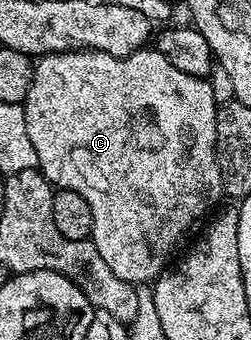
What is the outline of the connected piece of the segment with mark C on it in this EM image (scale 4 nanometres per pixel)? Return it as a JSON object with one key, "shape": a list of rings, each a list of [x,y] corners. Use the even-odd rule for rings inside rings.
{"shape":[[[144,46],[128,56],[114,56],[104,52],[54,52],[48,56],[38,57],[31,70],[29,94],[22,102],[25,110],[25,127],[29,129],[29,139],[33,142],[33,150],[37,150],[38,171],[56,189],[73,190],[89,202],[89,210],[93,210],[93,230],[90,241],[97,246],[101,258],[117,278],[132,286],[143,286],[154,281],[168,267],[172,259],[171,251],[179,244],[179,239],[218,202],[224,199],[223,178],[218,168],[215,155],[215,139],[217,126],[215,119],[219,109],[213,98],[213,90],[207,78],[185,74],[185,70],[177,70],[169,58],[156,52],[154,47]]]}

